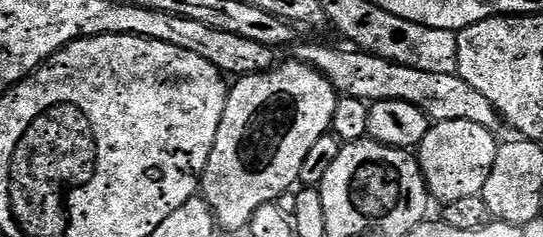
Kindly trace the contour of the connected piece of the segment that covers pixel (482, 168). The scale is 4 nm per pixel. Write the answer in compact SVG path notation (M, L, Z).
M444 120L431 125L428 136L416 147L416 157L426 187L430 189L431 199L439 203L461 200L468 196L481 194L484 180L488 180L488 172L492 172L492 164L496 164L496 152L500 143L488 132L488 128L480 128L480 124L472 124L472 120Z

